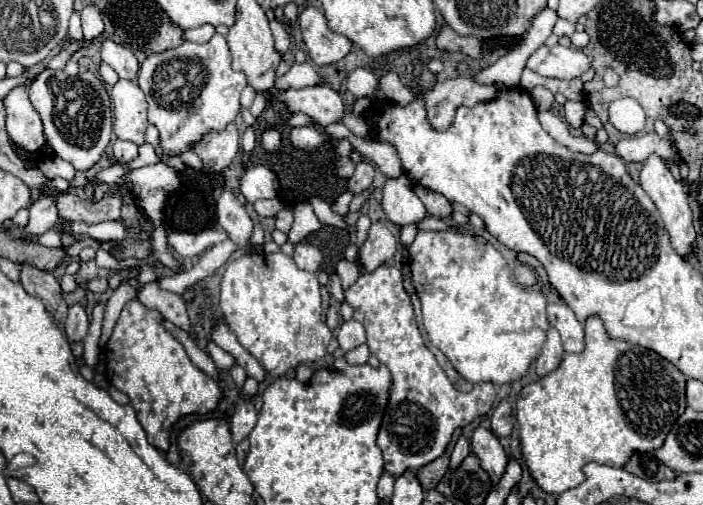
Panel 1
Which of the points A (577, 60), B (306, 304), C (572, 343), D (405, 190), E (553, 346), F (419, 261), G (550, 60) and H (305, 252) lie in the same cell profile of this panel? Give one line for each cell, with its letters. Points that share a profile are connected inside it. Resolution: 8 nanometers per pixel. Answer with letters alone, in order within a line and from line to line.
A G
B
C
D
E
F
H

